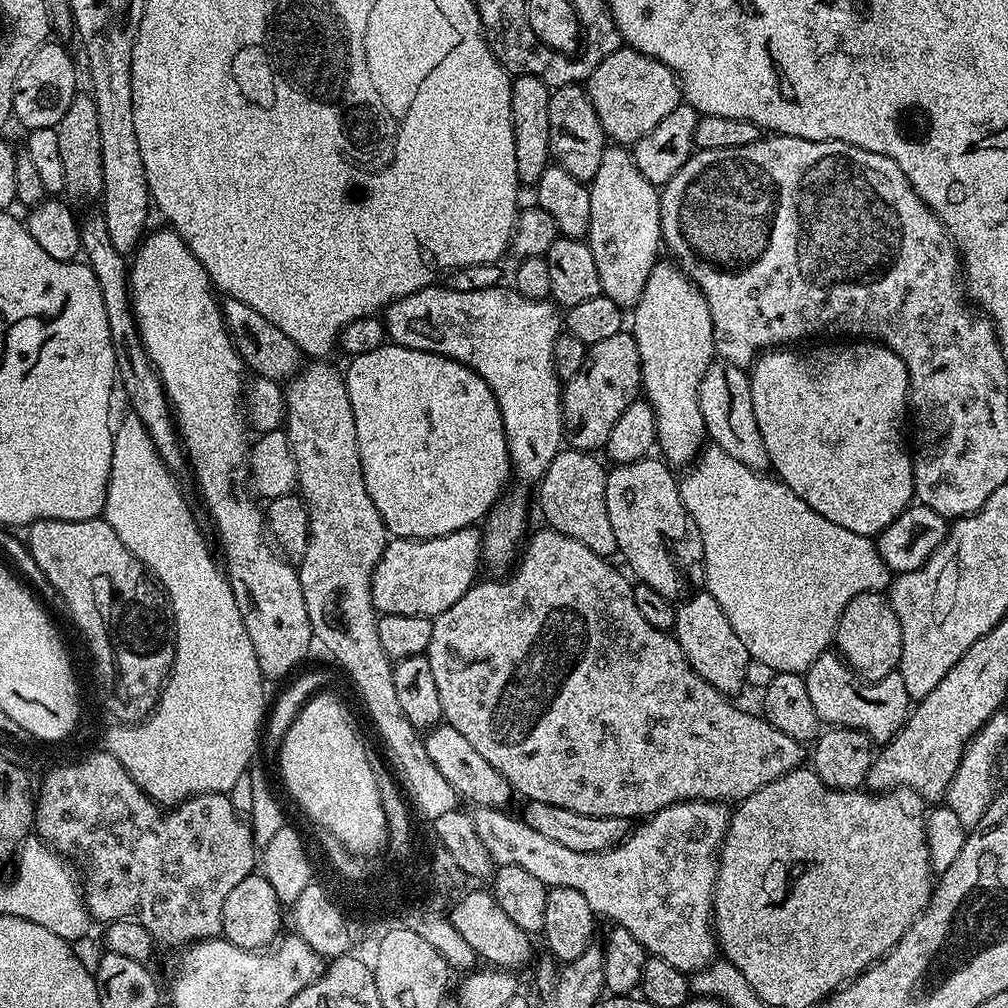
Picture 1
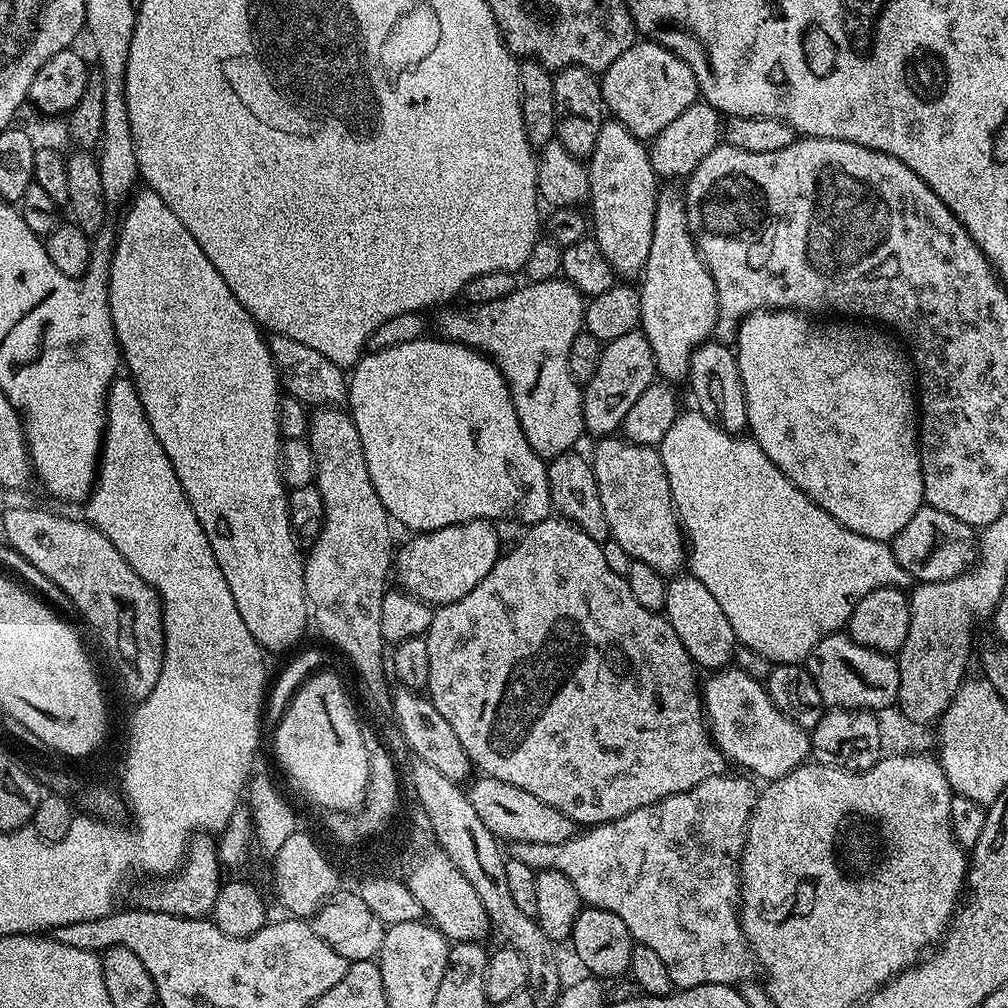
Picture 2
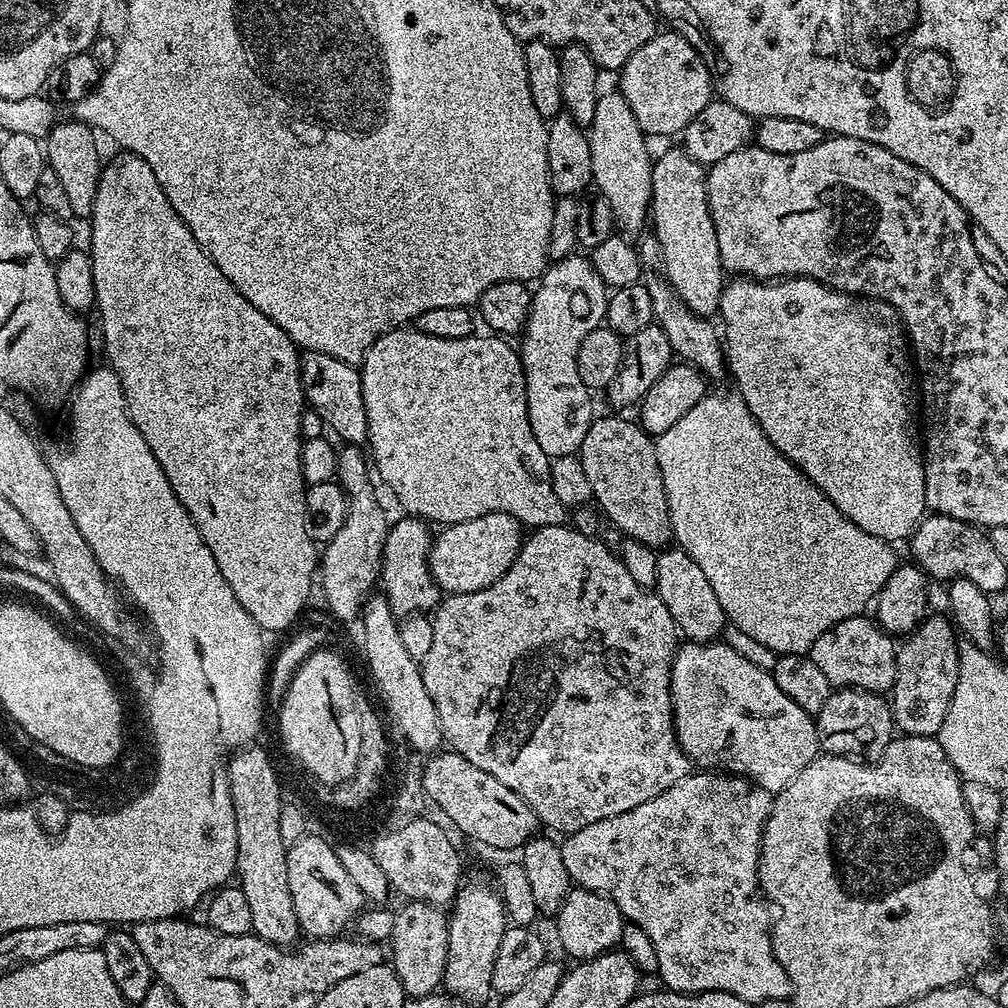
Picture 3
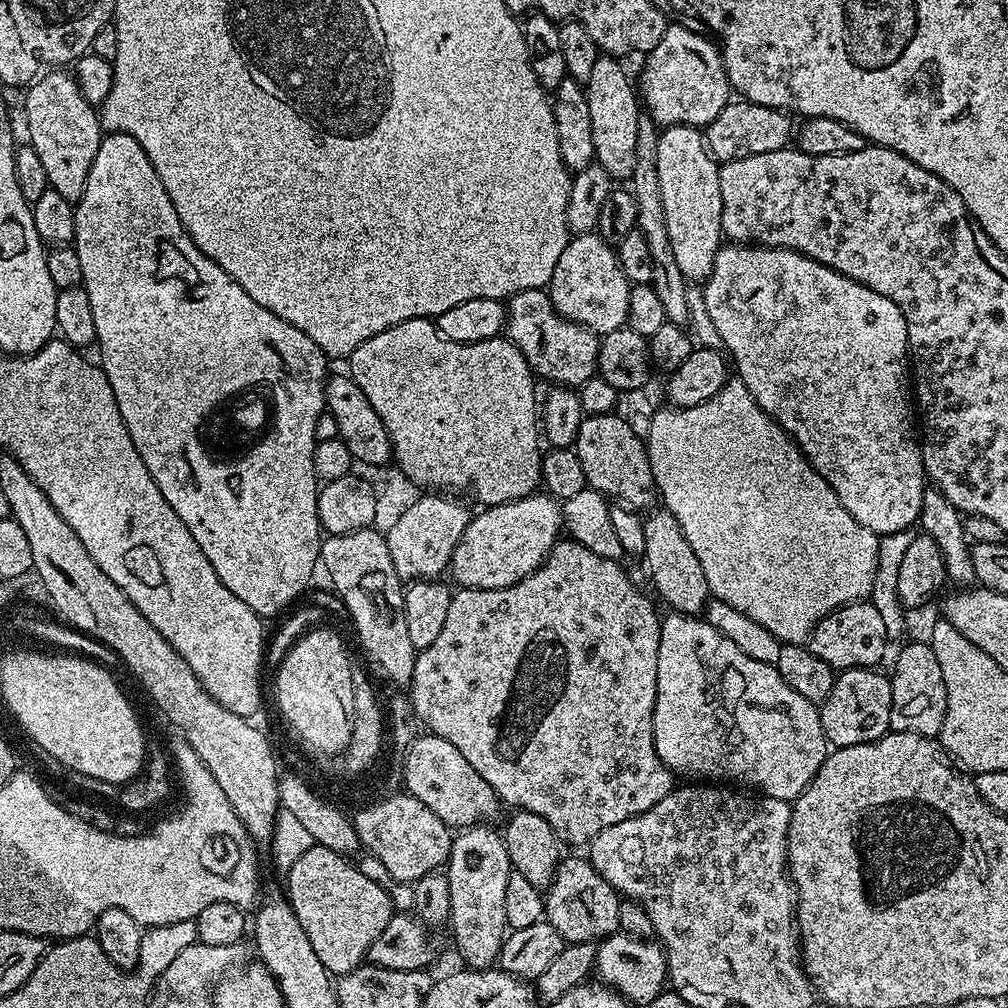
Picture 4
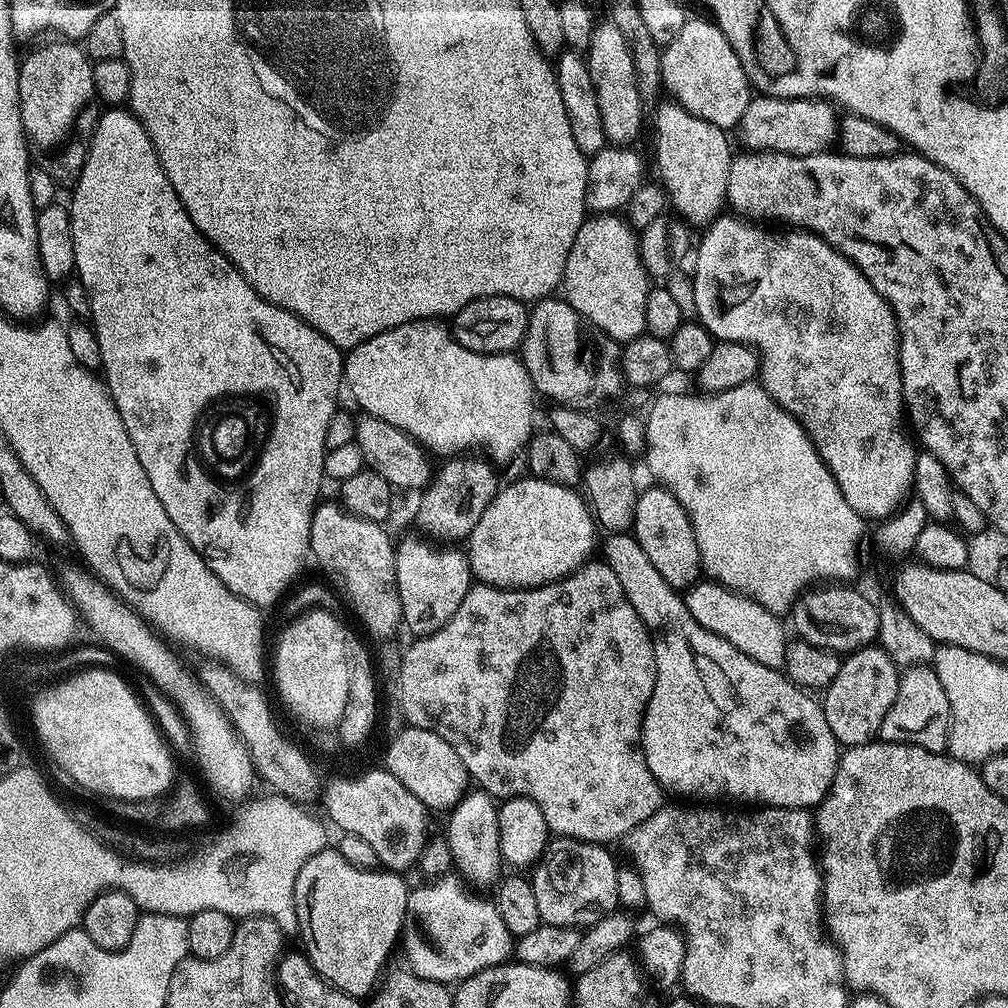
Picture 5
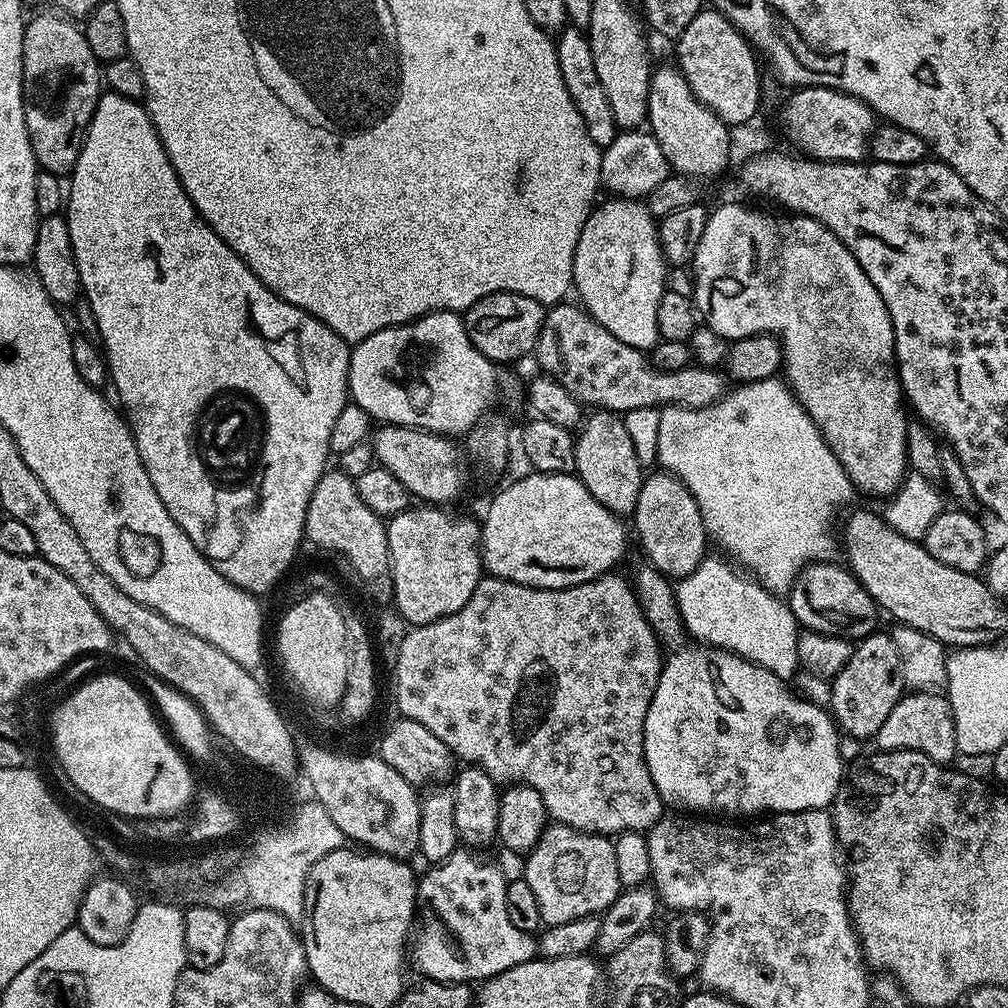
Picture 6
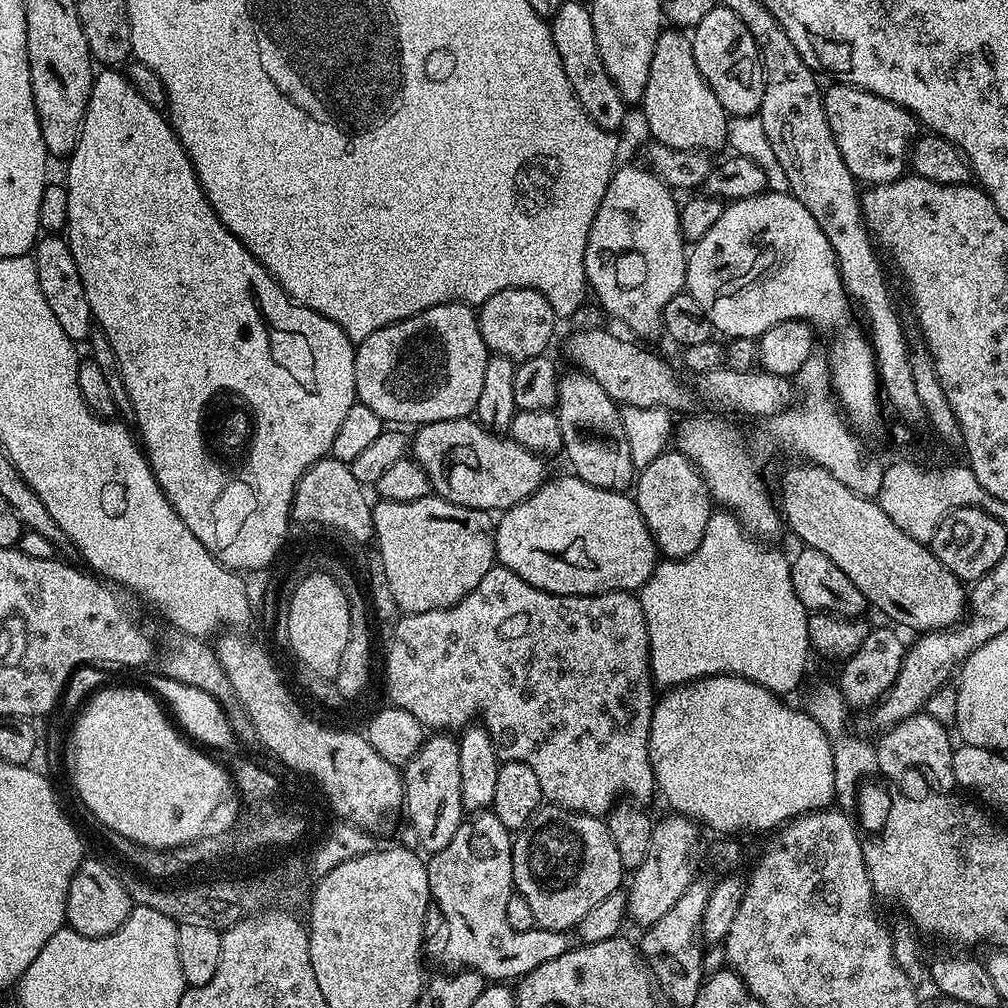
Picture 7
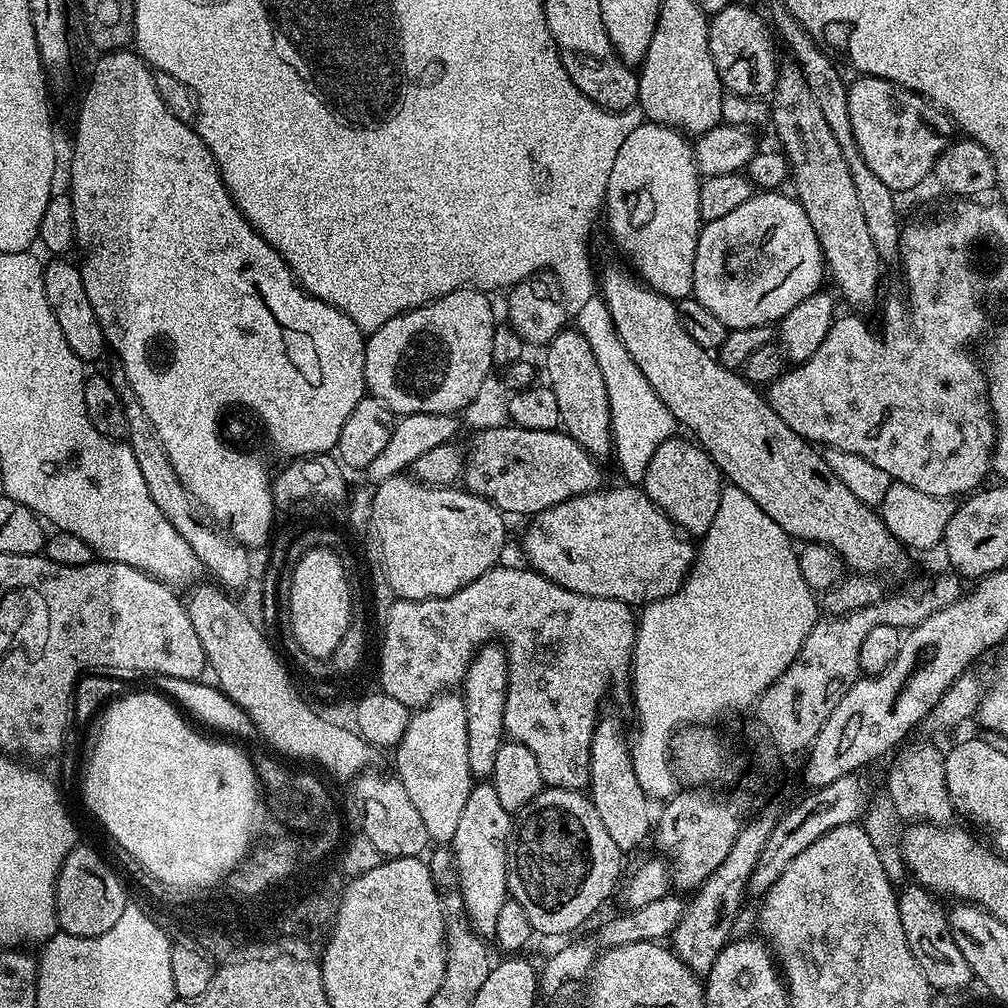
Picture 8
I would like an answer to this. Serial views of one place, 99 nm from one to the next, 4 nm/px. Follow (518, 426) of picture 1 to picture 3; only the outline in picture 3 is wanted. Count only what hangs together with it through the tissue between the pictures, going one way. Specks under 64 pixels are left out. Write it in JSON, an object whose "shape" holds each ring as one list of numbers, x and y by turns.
{"shape":[[584,254,567,256,549,263,545,268,543,276,539,277,535,285,537,288,532,292,528,320,524,323,522,335,519,337,520,344,518,343,526,382,526,410,530,414,530,430,534,430,534,438,538,438,538,446,542,446,542,450,550,458,579,453,582,438,586,438,586,430,590,430,594,419,593,393,578,375,576,355,582,338,586,338,590,330,601,327,605,323,610,289,598,274,598,270,594,270,591,259,587,255,580,255]]}

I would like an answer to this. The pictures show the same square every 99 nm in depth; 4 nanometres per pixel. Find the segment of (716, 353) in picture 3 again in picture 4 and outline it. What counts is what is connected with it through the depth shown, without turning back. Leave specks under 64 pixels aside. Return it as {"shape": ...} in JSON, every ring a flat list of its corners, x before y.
{"shape":[[647,114,638,118,638,146,634,150,634,170,630,177,630,191,638,202,638,218,636,227,646,238,646,246,650,246,650,262,654,262,654,274,651,286,662,298,664,315,671,323,687,325,688,320,688,288,682,270,678,270,678,261,674,258,674,249,670,246,670,234,666,234,666,213,662,211,662,186,658,186,658,126]]}

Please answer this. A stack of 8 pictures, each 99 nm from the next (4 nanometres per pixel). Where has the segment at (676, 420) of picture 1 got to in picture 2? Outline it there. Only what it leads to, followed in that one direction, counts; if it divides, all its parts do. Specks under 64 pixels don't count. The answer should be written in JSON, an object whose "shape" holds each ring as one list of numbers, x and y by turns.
{"shape":[[661,187,656,193,656,209,654,210,654,238,650,238,650,254,644,263,644,270,642,273,642,281,644,285,639,285,638,291,640,294,640,301,642,302,642,314,640,315,640,328,644,336,650,342,650,350,654,350,654,362,656,363,657,373,665,381,677,382,676,380,687,381,690,376,690,362,694,350,699,348,701,344,709,343,710,337,716,331,716,320,720,316,720,307,718,306,718,294,714,286,714,278,710,274,710,270,704,264,704,259,700,256,700,251,696,248,696,243,692,237,692,232,688,228,688,219,686,218,686,210,684,209,684,194,679,187,664,188]]}

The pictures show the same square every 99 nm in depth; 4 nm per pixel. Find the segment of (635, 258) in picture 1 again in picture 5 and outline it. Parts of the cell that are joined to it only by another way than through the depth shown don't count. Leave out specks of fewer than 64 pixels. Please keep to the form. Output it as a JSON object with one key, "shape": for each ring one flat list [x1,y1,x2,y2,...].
{"shape":[[610,22,597,23,594,38,586,53,590,78,594,82,594,94,598,94,598,110,602,114,602,130,606,130,608,144,632,146,644,128,646,113,642,98,638,98,638,82,634,70,634,58,630,58,630,46,618,26]]}

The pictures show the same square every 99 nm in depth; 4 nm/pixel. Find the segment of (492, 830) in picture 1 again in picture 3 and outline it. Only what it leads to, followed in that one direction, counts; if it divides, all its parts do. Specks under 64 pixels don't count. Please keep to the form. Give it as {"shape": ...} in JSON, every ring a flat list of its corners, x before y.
{"shape":[[696,770,682,782,674,782,670,790,662,790,658,798,650,798,650,802,642,802,642,806,634,806,634,810,626,810,626,814,618,814,614,818,602,818,602,822,590,822,590,826,582,826,582,830,567,833,560,844,562,862,570,874,573,885,591,892,602,894,618,906,625,921,642,930,654,942,654,951,658,954,658,979,670,992,695,994,698,992,725,992,734,994,753,1006,762,1006,768,1000,788,1000,792,995,792,980,782,970,778,958,772,949,772,921,770,904,760,890,760,843,764,837,764,827,768,816,772,813,774,796,758,786,752,780,735,774,725,774,719,770]]}

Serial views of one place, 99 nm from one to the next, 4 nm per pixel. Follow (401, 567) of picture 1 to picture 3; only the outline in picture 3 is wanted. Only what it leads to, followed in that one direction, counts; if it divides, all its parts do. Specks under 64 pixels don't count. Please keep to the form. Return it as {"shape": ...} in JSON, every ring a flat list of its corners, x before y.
{"shape":[[505,512,482,514,482,518,449,524,441,532,444,533,433,539,428,565,434,582,444,594,466,594,498,582,520,553,522,526]]}

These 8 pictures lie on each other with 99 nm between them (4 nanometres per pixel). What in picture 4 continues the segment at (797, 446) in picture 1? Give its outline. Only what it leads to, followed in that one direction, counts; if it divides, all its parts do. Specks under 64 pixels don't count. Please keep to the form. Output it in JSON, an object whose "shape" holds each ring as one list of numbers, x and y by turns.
{"shape":[[735,242,725,243,718,250,714,270,708,275,707,280,703,281,702,288,704,288,704,312,708,315,713,330,720,335,719,343,726,349,734,365,735,375,746,386,746,390,754,394,754,402,758,402,761,410,771,420,778,422,784,433,800,447,800,453,810,462,810,466,814,466,814,470,818,470,818,474,826,478,834,494,838,494,838,502,842,502,842,506,850,510,850,518,854,518,854,522,866,526,866,530,876,533,879,537,909,531,920,519,926,477,922,444,918,439,914,408,910,403,910,341,902,310,898,310,898,306,890,302,890,298,854,282,838,270,800,252,789,248,765,248]]}

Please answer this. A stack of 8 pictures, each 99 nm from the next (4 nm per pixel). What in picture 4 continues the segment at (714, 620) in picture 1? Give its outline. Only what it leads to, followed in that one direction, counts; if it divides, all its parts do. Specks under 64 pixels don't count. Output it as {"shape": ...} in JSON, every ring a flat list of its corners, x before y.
{"shape":[[663,506,657,508,657,512,649,511,649,516,643,517,646,550,642,563,652,571,652,584,656,587,657,594,669,604,667,607,671,611,682,612,686,616,703,613,710,599,706,573,702,571,690,542,686,542,686,534,682,534,678,518,674,518,674,514,670,514]]}

